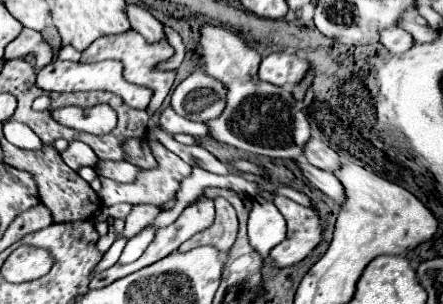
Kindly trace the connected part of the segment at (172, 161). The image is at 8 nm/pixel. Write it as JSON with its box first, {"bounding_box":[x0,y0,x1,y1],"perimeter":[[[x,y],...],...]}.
{"bounding_box":[99,142,191,206],"perimeter":[[[149,142],[151,144],[151,150],[153,150],[153,156],[157,160],[157,168],[155,170],[147,170],[147,172],[139,172],[137,174],[137,180],[131,182],[131,184],[121,184],[121,182],[115,182],[115,180],[105,180],[101,178],[101,192],[99,192],[99,198],[105,206],[113,206],[117,202],[133,202],[133,204],[155,204],[155,206],[161,206],[165,204],[167,200],[171,200],[173,196],[179,190],[179,184],[181,180],[186,178],[191,173],[190,166],[183,162],[181,158],[177,158],[175,154],[171,154],[169,150],[165,150],[159,142]]]}

